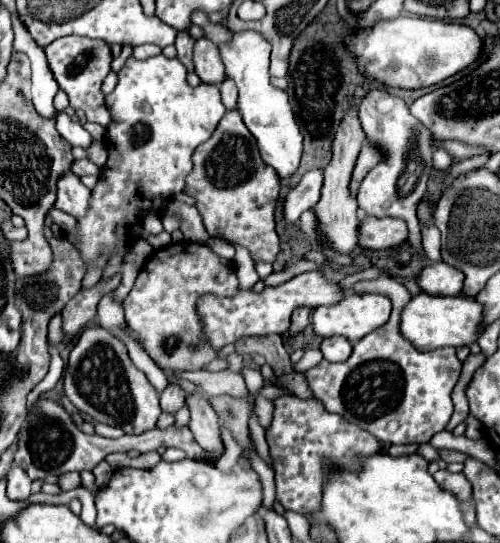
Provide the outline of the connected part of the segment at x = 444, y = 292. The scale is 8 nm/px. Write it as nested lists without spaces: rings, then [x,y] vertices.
[[[435,262],[421,270],[417,284],[433,296],[457,296],[463,290],[463,280],[465,276],[461,270],[445,262]]]

